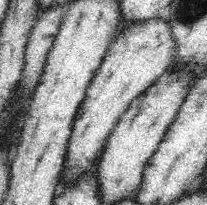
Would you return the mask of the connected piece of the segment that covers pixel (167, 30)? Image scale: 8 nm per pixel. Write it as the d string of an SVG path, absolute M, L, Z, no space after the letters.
M160 17L130 22L126 29L114 36L76 114L60 187L91 166L130 102L171 66L176 55L178 42L174 38L172 24Z

